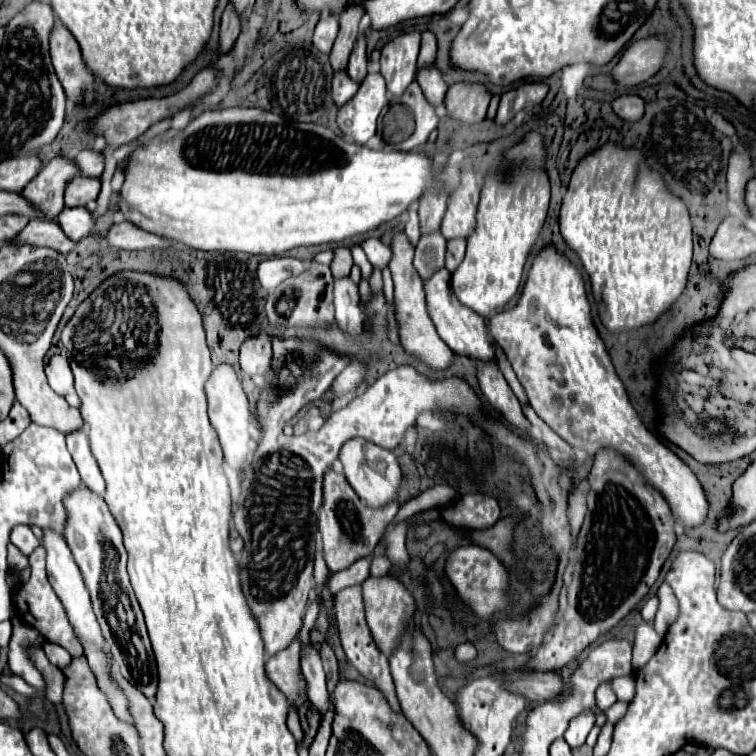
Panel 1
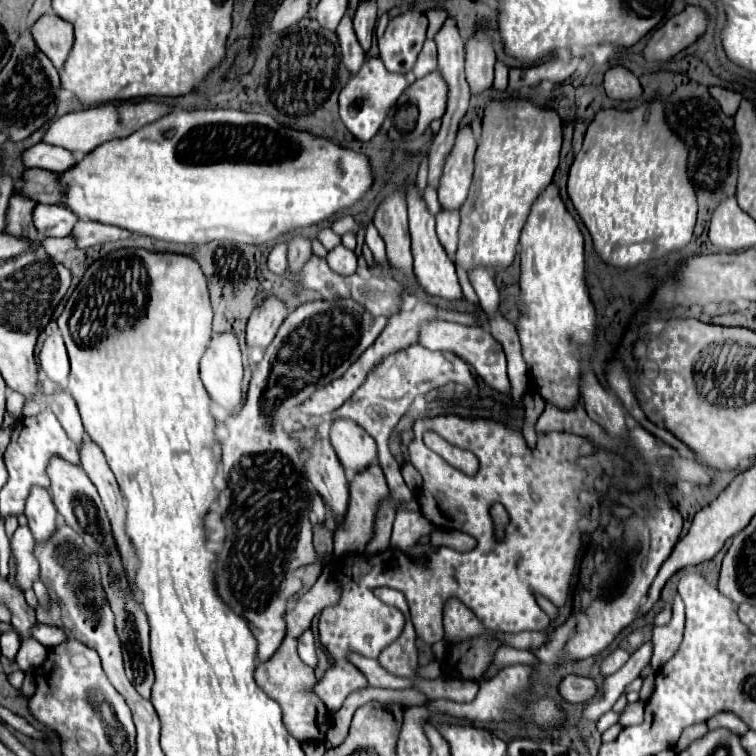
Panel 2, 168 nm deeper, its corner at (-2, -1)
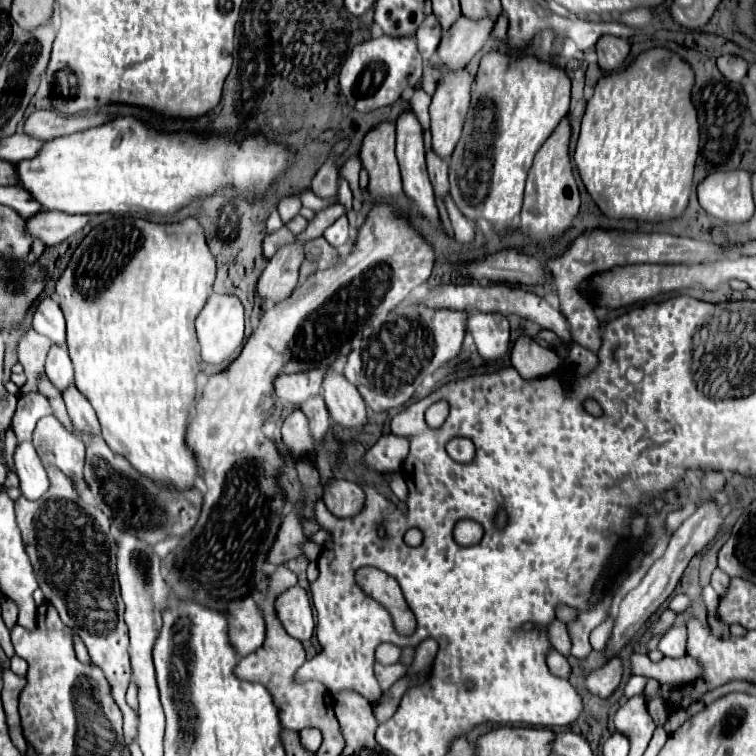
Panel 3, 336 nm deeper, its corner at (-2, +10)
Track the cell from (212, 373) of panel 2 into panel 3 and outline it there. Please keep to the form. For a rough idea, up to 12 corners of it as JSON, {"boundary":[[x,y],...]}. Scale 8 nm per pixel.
{"boundary":[[211,293],[195,319],[203,363],[217,371],[243,345],[243,303]]}

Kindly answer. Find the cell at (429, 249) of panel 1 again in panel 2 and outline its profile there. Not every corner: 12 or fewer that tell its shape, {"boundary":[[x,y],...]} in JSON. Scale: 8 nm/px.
{"boundary":[[427,186],[424,193],[429,212],[440,210],[437,191]]}

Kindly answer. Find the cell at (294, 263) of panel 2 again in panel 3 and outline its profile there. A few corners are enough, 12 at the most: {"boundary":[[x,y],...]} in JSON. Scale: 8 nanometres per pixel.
{"boundary":[[297,195],[281,197],[277,209],[283,223],[299,213]]}

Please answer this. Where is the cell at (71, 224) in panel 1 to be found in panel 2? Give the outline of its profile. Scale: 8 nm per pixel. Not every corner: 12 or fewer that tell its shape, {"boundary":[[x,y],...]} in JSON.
{"boundary":[[35,206],[35,228],[41,238],[65,238],[77,216],[65,206]]}

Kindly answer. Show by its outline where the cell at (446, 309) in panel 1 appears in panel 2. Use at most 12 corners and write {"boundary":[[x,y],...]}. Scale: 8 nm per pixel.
{"boundary":[[417,188],[407,194],[417,284],[463,300],[453,260],[435,234]]}

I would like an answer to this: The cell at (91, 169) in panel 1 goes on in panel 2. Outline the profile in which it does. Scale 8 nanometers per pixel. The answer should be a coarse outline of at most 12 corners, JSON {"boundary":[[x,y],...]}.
{"boundary":[[41,142],[23,154],[27,168],[67,172],[79,156]]}

